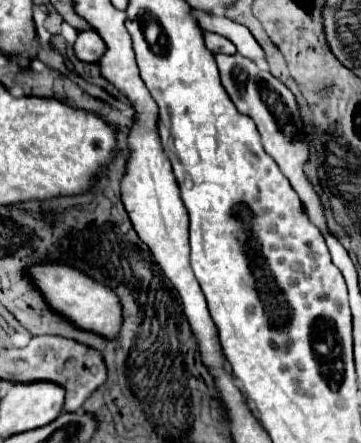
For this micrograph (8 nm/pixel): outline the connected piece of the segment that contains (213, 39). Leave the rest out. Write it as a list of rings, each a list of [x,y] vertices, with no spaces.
[[[203,33],[203,43],[205,43],[205,47],[211,51],[211,53],[227,53],[227,55],[235,55],[237,51],[235,51],[235,45],[229,41],[229,39],[225,39],[225,37],[221,37],[221,35],[215,35],[215,33]]]

